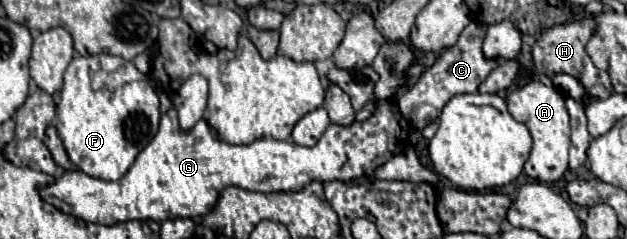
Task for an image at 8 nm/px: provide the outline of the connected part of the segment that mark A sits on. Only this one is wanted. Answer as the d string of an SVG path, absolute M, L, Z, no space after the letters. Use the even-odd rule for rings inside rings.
M533 80L531 84L525 84L523 88L511 90L507 96L507 106L511 116L517 122L523 122L531 136L533 136L533 148L525 162L525 174L533 180L541 182L557 182L567 170L569 164L569 146L571 146L571 126L569 126L569 114L565 108L565 98L559 90L553 86L543 84L541 80Z

